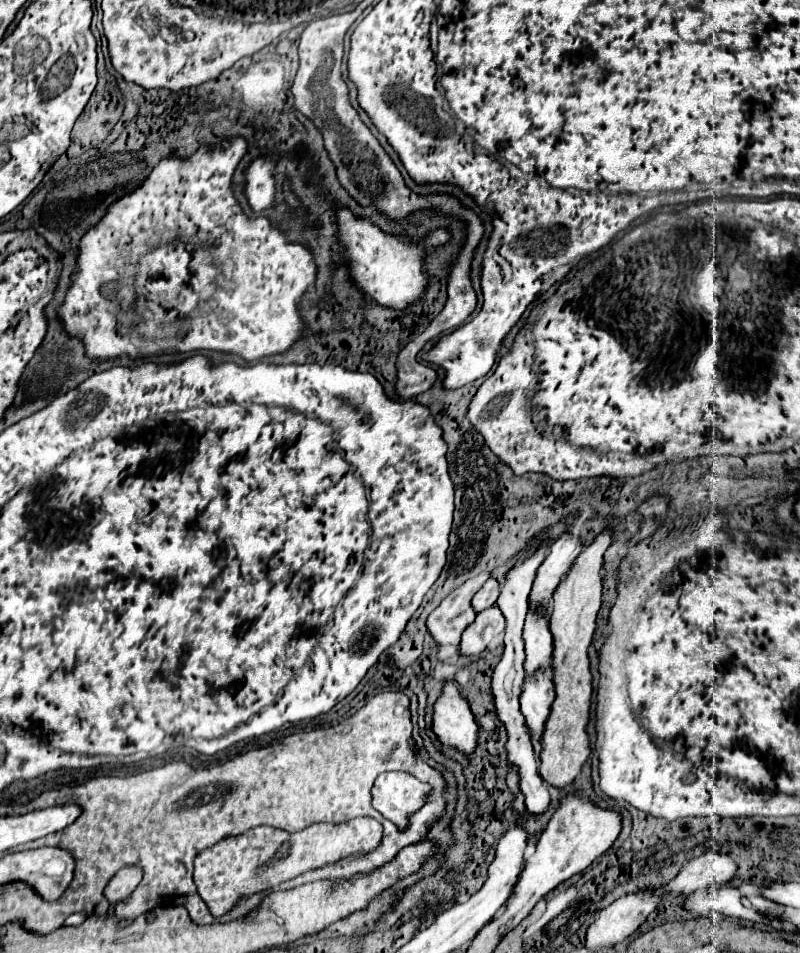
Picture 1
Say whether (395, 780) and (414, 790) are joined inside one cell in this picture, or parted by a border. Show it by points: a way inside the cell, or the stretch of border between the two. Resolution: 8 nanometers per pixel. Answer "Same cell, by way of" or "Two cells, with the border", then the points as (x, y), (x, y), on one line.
Same cell, by way of (405, 784)

